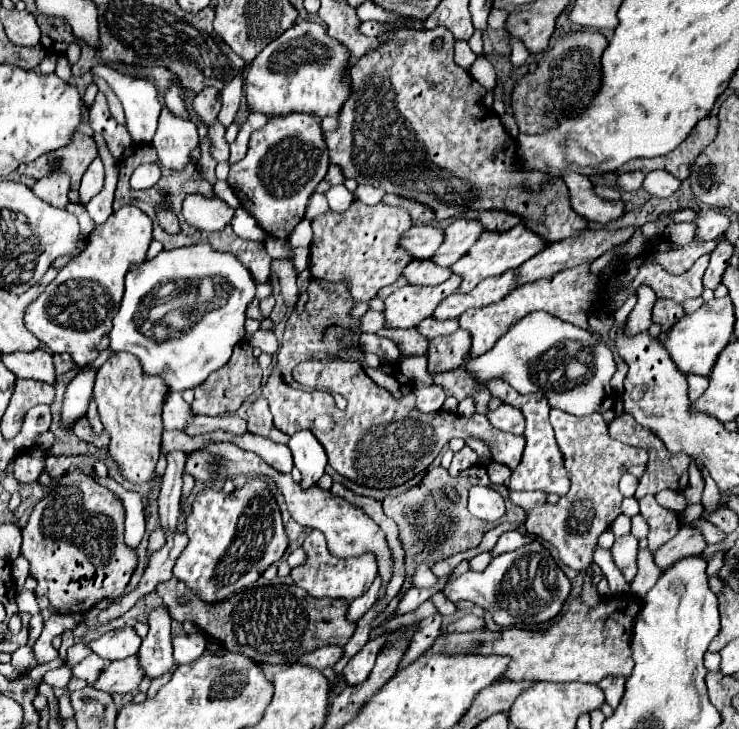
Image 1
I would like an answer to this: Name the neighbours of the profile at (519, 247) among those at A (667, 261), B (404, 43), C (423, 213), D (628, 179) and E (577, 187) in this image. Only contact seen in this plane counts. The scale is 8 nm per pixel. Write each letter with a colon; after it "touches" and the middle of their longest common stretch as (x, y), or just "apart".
A: apart
B: touches (534, 233)
C: apart
D: apart
E: apart

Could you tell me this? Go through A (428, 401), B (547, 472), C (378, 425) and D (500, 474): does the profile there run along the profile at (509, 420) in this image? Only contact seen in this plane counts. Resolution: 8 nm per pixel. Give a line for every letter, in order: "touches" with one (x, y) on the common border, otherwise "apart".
A: apart
B: touches (520, 413)
C: touches (499, 429)
D: apart

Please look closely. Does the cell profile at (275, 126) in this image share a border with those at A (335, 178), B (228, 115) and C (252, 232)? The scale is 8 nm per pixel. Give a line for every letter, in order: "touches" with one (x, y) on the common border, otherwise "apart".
A: touches (322, 178)
B: apart
C: touches (254, 219)

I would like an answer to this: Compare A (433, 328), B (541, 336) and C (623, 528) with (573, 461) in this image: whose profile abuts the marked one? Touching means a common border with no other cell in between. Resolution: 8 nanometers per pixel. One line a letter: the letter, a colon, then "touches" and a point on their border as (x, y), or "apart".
A: apart
B: touches (575, 415)
C: touches (615, 519)

